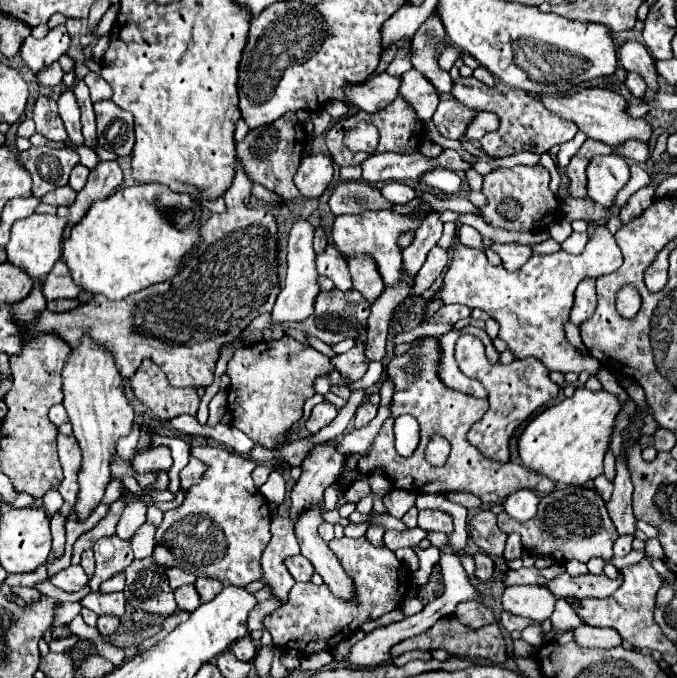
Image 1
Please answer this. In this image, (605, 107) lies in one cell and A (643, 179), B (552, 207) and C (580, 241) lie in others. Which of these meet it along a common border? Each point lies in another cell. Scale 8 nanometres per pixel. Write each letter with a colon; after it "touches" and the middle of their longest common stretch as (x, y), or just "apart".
A: apart
B: apart
C: apart

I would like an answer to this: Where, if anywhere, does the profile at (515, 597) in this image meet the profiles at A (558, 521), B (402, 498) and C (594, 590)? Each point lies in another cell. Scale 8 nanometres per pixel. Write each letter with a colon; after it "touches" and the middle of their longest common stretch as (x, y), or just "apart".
A: apart
B: apart
C: touches (549, 591)

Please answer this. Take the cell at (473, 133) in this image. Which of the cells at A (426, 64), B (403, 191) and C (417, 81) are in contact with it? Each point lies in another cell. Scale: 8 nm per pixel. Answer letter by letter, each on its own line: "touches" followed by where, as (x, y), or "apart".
A: apart
B: apart
C: apart

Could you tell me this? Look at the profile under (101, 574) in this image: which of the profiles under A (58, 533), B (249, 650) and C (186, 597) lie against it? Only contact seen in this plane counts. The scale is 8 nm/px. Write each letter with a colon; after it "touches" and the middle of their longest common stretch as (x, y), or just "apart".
A: apart
B: apart
C: apart

